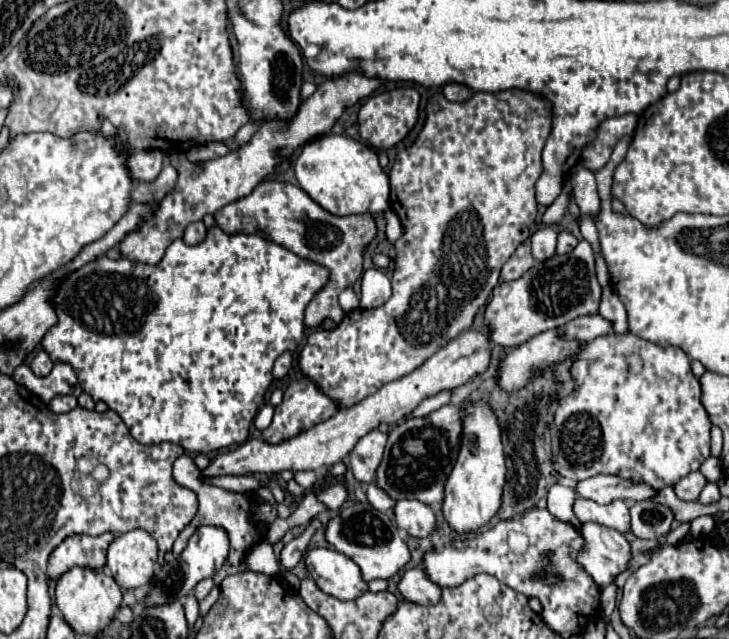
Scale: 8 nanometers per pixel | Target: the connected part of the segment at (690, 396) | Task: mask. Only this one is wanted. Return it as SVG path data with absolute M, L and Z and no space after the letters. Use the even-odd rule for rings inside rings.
M607 334L579 344L579 352L573 356L571 376L575 388L567 398L561 398L561 410L549 426L553 464L561 476L581 482L597 474L619 474L621 478L643 480L655 490L661 490L663 486L673 486L689 472L699 470L701 462L709 458L711 420L701 402L699 378L691 372L691 360L681 348L655 346L635 334ZM561 418L567 420L567 448L563 426L559 426Z

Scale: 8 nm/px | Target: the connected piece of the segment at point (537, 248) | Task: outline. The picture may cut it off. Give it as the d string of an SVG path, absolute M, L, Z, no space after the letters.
M541 228L531 236L531 246L533 246L533 258L537 262L545 262L555 256L555 246L557 246L557 232L553 228Z

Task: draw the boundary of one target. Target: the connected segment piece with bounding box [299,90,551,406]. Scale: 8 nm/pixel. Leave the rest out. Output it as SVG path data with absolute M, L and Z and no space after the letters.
M505 90L505 92L497 92L497 94L477 92L467 102L449 102L443 98L443 94L435 94L427 102L427 120L425 120L421 134L417 136L413 146L409 146L397 154L395 164L389 172L391 208L397 212L397 216L401 218L403 228L405 228L403 236L395 242L397 258L395 258L395 272L393 272L393 280L391 280L393 296L379 308L373 308L373 310L359 308L359 310L345 314L343 322L335 330L313 330L307 336L307 342L299 354L299 366L301 366L303 374L307 378L311 378L325 394L331 394L331 398L335 398L339 402L339 406L353 406L353 404L361 402L363 398L367 398L369 394L373 394L375 390L379 390L383 384L393 382L401 376L407 376L409 372L419 368L427 358L431 358L435 352L439 352L443 346L447 346L453 338L457 338L461 332L471 328L475 316L479 314L479 310L485 308L485 304L489 302L489 298L493 294L493 288L499 284L501 266L517 250L517 246L521 246L531 234L529 226L537 218L535 182L539 180L541 170L543 170L541 168L541 150L545 146L549 132L551 132L551 104L545 98L541 98L533 92L525 92L525 90Z

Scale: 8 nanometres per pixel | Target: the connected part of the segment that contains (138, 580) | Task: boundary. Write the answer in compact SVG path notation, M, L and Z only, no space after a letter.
M131 530L117 536L107 552L107 568L115 582L127 590L139 588L153 576L157 542L145 530Z

